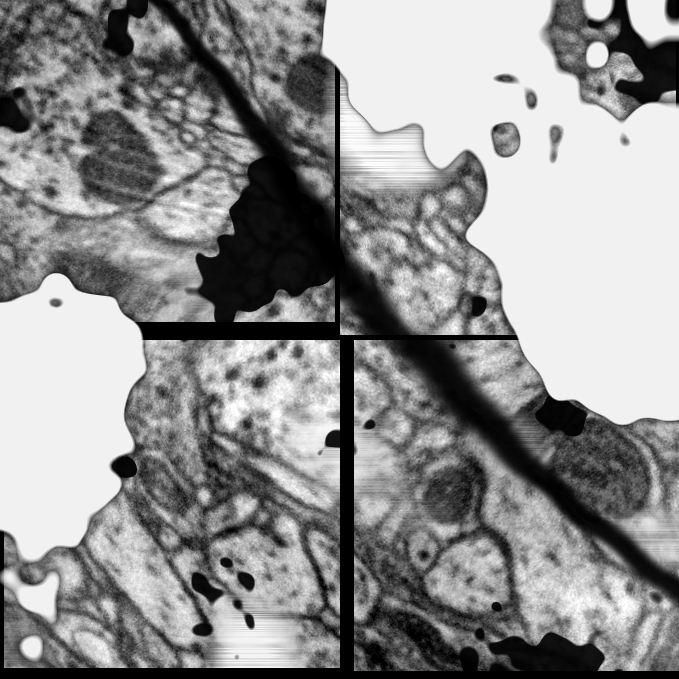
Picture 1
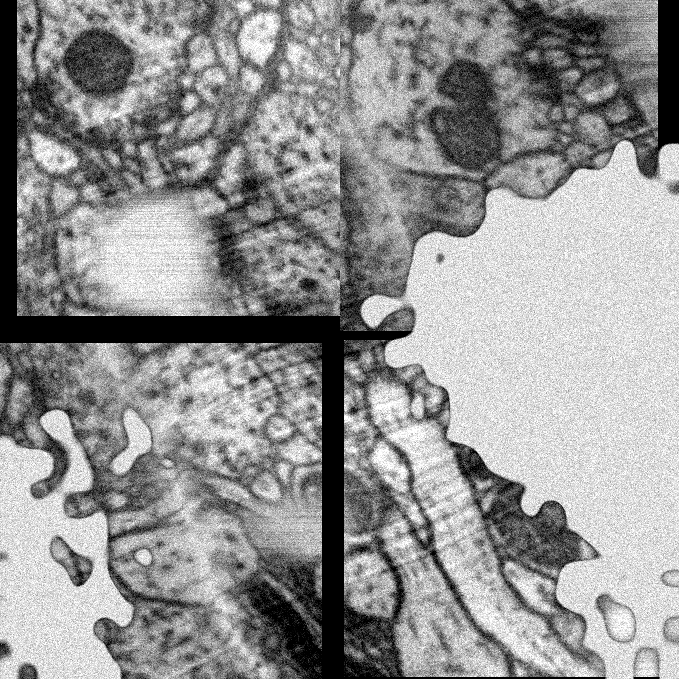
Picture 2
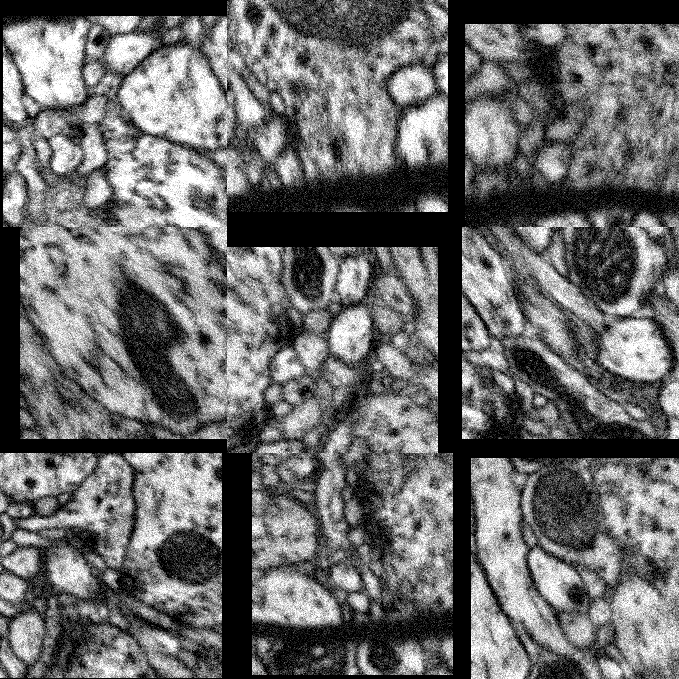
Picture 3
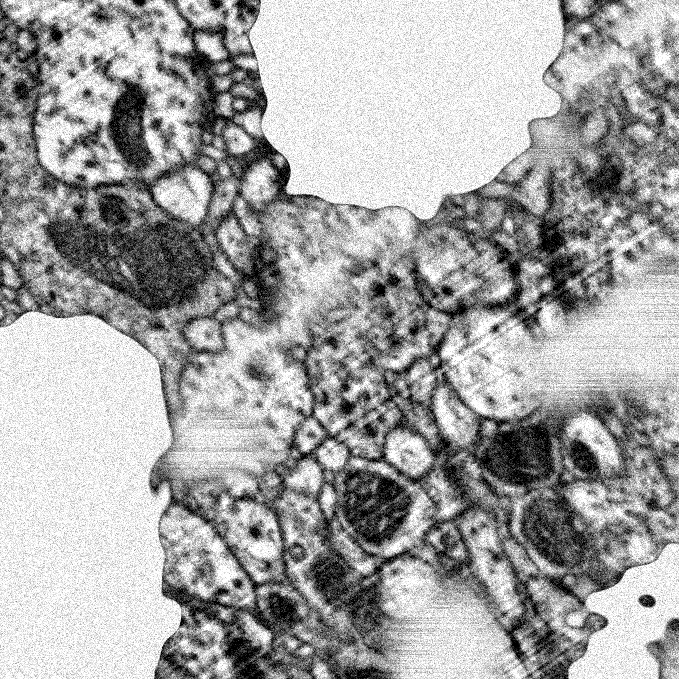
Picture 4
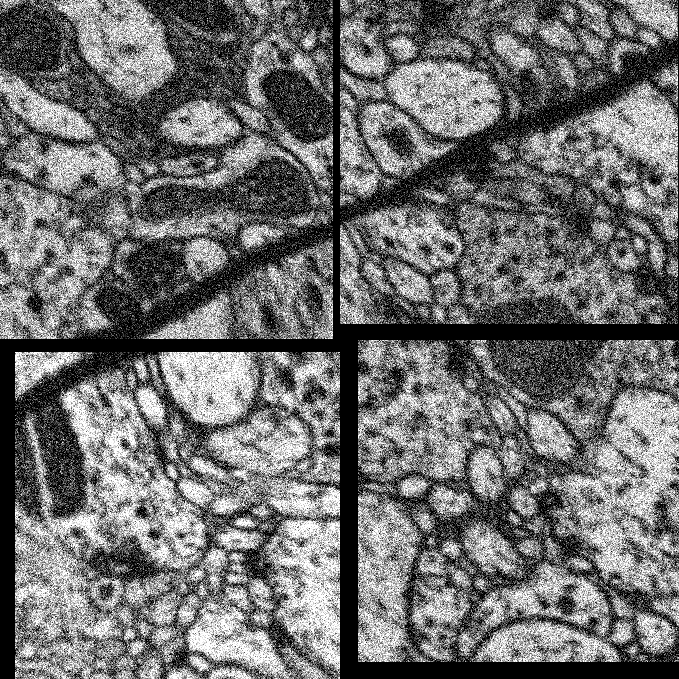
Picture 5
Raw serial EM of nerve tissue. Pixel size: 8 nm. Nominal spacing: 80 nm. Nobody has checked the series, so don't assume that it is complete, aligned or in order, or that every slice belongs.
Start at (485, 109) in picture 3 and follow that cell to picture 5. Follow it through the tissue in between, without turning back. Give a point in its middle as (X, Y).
(412, 285)

